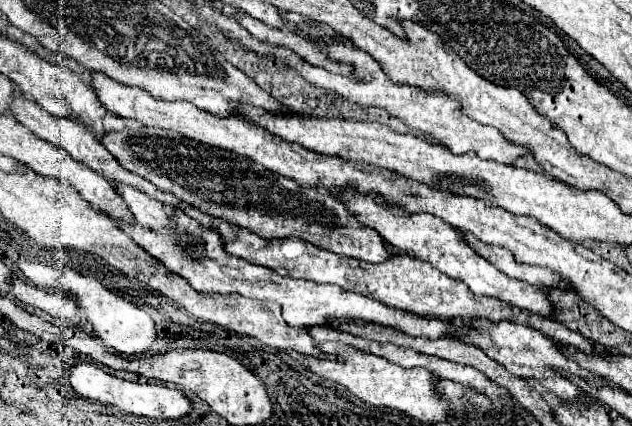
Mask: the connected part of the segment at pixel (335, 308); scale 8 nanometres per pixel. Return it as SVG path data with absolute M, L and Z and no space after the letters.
M110 180L114 190L120 194L120 198L126 202L132 222L112 218L116 228L120 232L126 232L138 248L154 256L166 270L182 276L190 286L194 286L198 292L216 292L216 294L240 294L254 300L272 300L282 306L282 316L288 326L294 328L312 328L322 326L326 316L352 316L362 318L376 324L386 324L392 328L398 328L410 336L424 336L424 338L448 338L452 332L450 324L442 320L422 320L416 314L402 312L384 304L378 304L378 300L370 300L366 296L358 296L354 292L346 292L338 288L336 284L316 284L308 280L294 280L288 276L280 276L270 268L262 268L258 264L246 262L238 256L232 256L224 250L224 238L216 228L202 226L198 220L186 216L178 206L158 202L150 198L148 194L140 192L138 188L132 188L128 184L122 184L118 180Z

